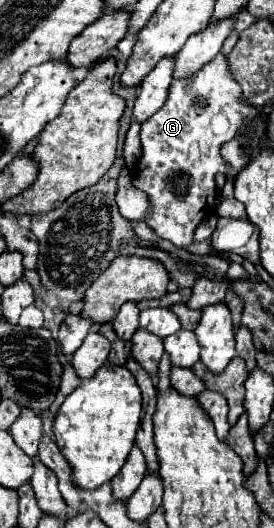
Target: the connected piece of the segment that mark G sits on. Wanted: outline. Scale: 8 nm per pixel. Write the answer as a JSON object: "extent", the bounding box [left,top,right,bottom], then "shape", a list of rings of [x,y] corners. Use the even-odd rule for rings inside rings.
{"extent":[133,53,257,247],"shape":[[[219,53],[217,57],[213,57],[213,61],[209,61],[209,65],[203,65],[193,77],[189,77],[189,81],[173,81],[171,87],[169,87],[169,95],[167,95],[167,101],[165,105],[153,115],[149,117],[149,121],[143,121],[141,123],[141,143],[143,143],[143,155],[141,155],[141,161],[137,163],[135,167],[135,173],[133,173],[133,185],[137,189],[141,189],[149,201],[151,201],[151,217],[147,217],[147,225],[161,237],[161,239],[167,239],[171,241],[173,245],[177,247],[187,247],[191,241],[193,241],[193,231],[195,227],[215,211],[217,207],[217,183],[215,183],[215,175],[217,173],[223,173],[227,175],[229,173],[229,163],[221,157],[221,145],[225,141],[231,141],[231,137],[237,137],[237,133],[241,131],[241,125],[245,125],[245,121],[251,121],[253,117],[257,117],[257,109],[253,109],[251,105],[245,105],[243,103],[243,93],[241,93],[241,87],[237,85],[237,81],[233,81],[233,75],[229,73],[229,59],[225,53]]]}

